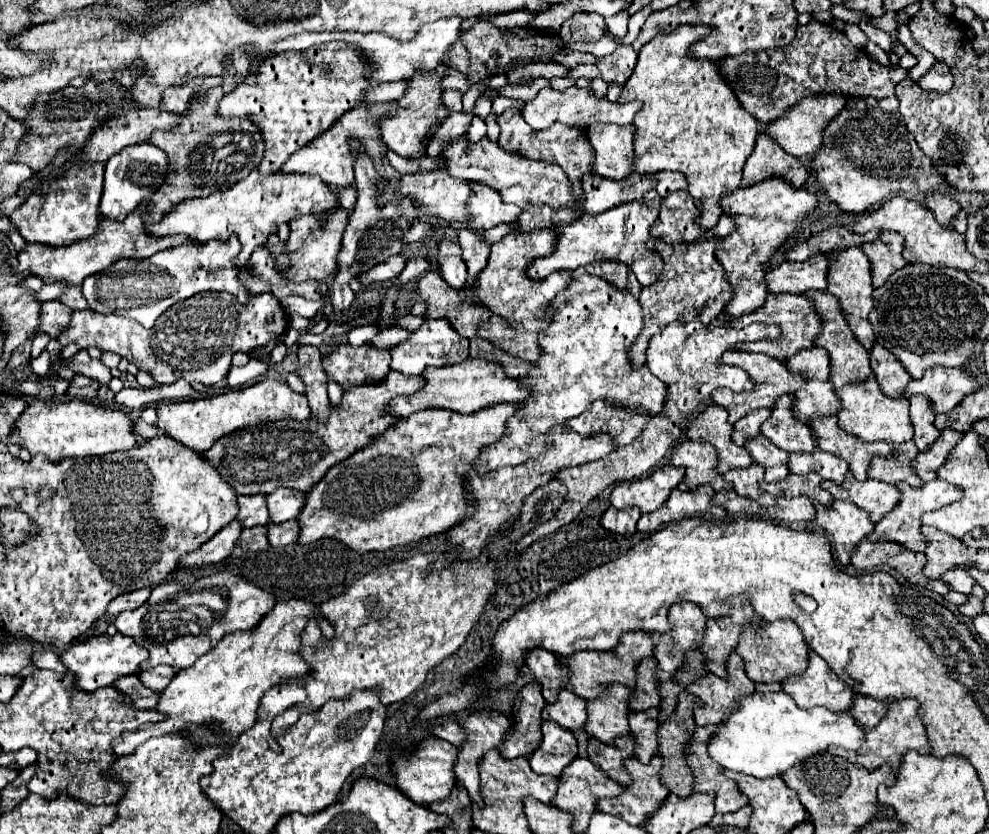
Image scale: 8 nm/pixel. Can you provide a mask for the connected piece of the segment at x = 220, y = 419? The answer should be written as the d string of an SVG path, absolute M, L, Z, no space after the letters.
M271 377L263 379L261 383L207 397L207 399L189 399L189 401L165 401L157 409L159 419L155 425L163 427L169 437L175 441L181 441L183 445L197 449L197 451L207 451L217 439L225 437L227 433L257 425L257 423L271 423L271 421L281 421L281 419L295 419L295 421L307 421L311 417L311 409L307 403L307 397L301 393L295 393L287 383L275 381Z

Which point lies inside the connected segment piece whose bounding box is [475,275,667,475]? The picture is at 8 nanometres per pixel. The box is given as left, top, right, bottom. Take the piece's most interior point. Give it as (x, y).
(586, 349)

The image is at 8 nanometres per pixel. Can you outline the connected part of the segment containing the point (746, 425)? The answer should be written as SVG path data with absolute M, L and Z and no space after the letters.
M757 409L757 413L751 413L749 417L743 417L741 421L735 423L735 431L733 431L733 441L737 445L745 445L745 441L749 441L751 437L759 435L761 425L769 419L771 411L769 409Z

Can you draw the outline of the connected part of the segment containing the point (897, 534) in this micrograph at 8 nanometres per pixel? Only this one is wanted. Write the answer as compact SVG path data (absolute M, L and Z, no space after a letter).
M943 479L929 481L929 483L925 483L921 489L911 487L911 485L905 485L905 481L899 481L895 487L901 491L901 501L899 501L899 505L897 505L893 511L889 511L889 513L875 525L875 531L869 535L869 539L877 541L877 539L881 539L881 537L887 537L887 539L891 539L891 541L897 541L897 543L905 545L905 547L911 549L911 551L923 551L923 549L927 547L927 541L925 541L923 533L921 533L921 517L923 517L923 513L937 511L937 509L941 509L943 505L949 505L951 501L961 501L961 497L963 497L963 493L965 493L961 487L951 485L951 483L943 481Z

